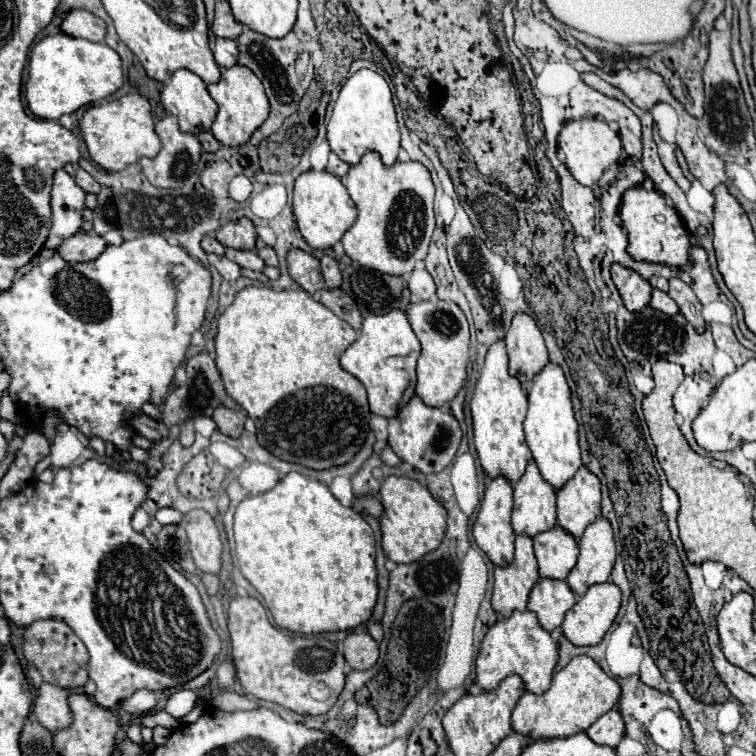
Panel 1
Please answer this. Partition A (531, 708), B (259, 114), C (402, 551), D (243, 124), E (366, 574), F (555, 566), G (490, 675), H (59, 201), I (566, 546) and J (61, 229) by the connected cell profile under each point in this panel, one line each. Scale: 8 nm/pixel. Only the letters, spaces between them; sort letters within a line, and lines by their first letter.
A
B D
C
E
F I
G
H J

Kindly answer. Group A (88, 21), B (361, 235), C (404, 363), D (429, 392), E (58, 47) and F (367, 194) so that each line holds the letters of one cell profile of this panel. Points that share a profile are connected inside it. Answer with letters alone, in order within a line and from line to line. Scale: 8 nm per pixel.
A
B F
C
D
E

